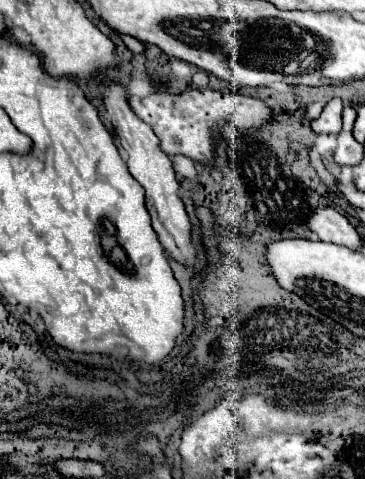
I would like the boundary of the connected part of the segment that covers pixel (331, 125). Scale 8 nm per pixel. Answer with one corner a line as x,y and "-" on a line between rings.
332,98
326,106
324,106
324,110
322,110
322,114
316,118
316,120
312,120
312,130
316,132
316,134
338,134
340,132
340,126
342,126
342,100
340,98

